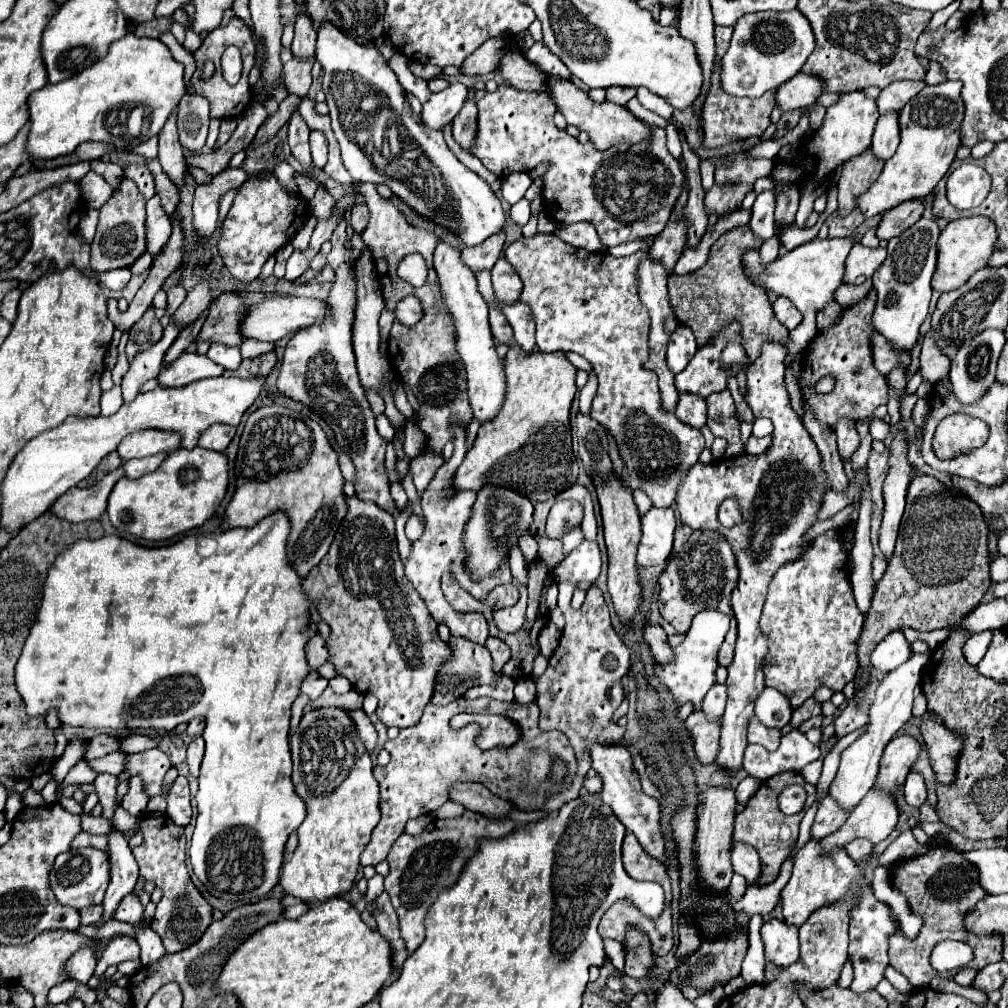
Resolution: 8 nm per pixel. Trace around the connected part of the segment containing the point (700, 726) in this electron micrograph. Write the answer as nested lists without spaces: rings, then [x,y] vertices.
[[[695,710],[687,720],[685,726],[691,730],[695,740],[695,752],[703,764],[715,760],[719,752],[719,734],[721,734],[721,720],[709,720],[703,710]]]

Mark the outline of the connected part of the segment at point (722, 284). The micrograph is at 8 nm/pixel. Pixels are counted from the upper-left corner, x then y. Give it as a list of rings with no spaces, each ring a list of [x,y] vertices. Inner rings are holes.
[[[747,226],[733,228],[731,232],[725,232],[713,244],[709,260],[703,268],[685,276],[677,276],[677,274],[669,276],[671,308],[677,320],[693,330],[699,346],[709,342],[713,332],[719,332],[727,320],[737,318],[741,322],[743,346],[749,360],[755,360],[761,354],[761,348],[765,342],[777,342],[789,348],[789,342],[791,342],[789,330],[775,318],[771,302],[767,298],[767,290],[755,284],[745,274],[745,264],[741,260],[747,250],[759,250],[761,244],[763,242],[757,236],[753,236],[753,232]]]

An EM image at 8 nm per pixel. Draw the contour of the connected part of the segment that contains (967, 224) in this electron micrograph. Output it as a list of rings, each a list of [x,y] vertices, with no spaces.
[[[985,216],[957,218],[949,222],[939,236],[939,262],[937,272],[933,276],[933,290],[943,294],[961,288],[965,280],[969,280],[977,270],[987,268],[995,242],[997,242],[997,226],[993,220],[987,220]]]

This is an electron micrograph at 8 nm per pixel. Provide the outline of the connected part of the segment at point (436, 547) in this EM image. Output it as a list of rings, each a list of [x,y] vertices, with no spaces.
[[[461,428],[461,432],[457,432],[457,436],[455,436],[455,452],[453,452],[451,460],[445,462],[437,470],[435,478],[431,480],[431,484],[423,492],[421,508],[423,508],[423,516],[427,520],[427,528],[425,528],[423,536],[417,542],[413,542],[411,556],[409,556],[409,562],[405,566],[405,576],[409,578],[409,582],[413,584],[413,588],[423,598],[423,602],[429,608],[431,616],[435,618],[435,622],[449,626],[451,636],[455,636],[455,638],[467,638],[467,640],[471,640],[475,644],[485,644],[485,640],[489,638],[489,624],[487,624],[485,616],[483,614],[459,614],[459,612],[455,612],[447,604],[447,600],[445,600],[445,596],[441,592],[441,576],[445,572],[451,572],[453,578],[461,584],[461,588],[469,590],[471,594],[487,594],[495,586],[507,584],[507,582],[516,583],[517,585],[519,583],[512,576],[508,559],[501,564],[499,574],[493,576],[493,578],[471,582],[469,576],[465,576],[465,568],[463,568],[465,550],[461,546],[461,532],[463,532],[465,520],[469,518],[469,512],[471,512],[471,506],[473,506],[473,500],[475,500],[475,492],[473,490],[459,490],[459,488],[453,486],[453,476],[457,474],[457,468],[461,466],[465,454],[467,454],[465,430]]]

